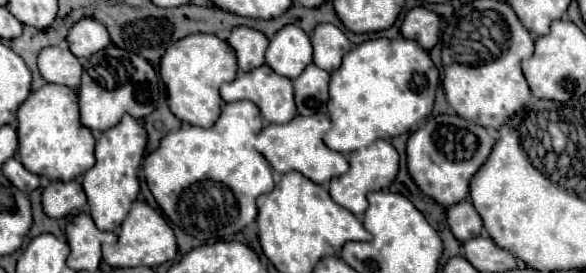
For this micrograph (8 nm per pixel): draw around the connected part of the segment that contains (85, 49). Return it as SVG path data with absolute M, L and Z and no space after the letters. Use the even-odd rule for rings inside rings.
M81 18L79 22L75 22L67 34L67 42L69 50L77 58L87 58L111 44L107 28L95 18Z

